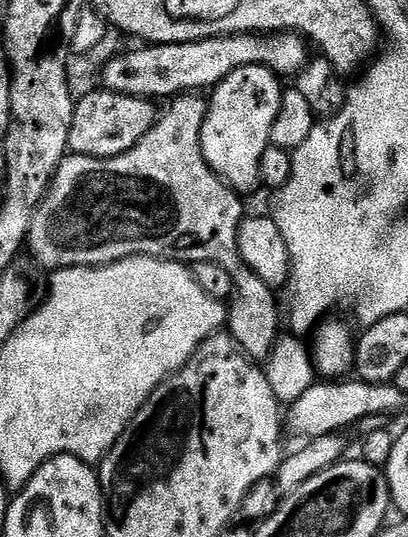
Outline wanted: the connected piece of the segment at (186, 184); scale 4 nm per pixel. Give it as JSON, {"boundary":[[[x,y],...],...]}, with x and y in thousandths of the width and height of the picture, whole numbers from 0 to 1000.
{"boundary":[[[441,179],[414,197],[422,199],[404,212],[400,207],[385,218],[382,229],[368,238],[368,246],[358,246],[358,253],[348,253],[341,268],[311,279],[306,287],[292,287],[277,294],[233,294],[230,291],[211,291],[208,287],[169,285],[147,300],[147,309],[118,346],[118,356],[108,361],[108,371],[91,380],[88,393],[78,397],[78,408],[69,425],[69,441],[64,445],[66,471],[91,495],[118,507],[159,503],[162,499],[181,499],[184,495],[267,495],[272,488],[294,488],[304,480],[338,480],[346,477],[358,480],[400,480],[417,488],[449,488],[453,492],[473,488],[522,488],[525,492],[534,492],[544,499],[554,499],[554,507],[564,507],[574,534],[566,557],[554,570],[556,620],[569,624],[571,633],[576,633],[581,644],[588,648],[591,659],[620,670],[654,669],[657,659],[667,652],[667,642],[681,628],[681,613],[676,615],[676,555],[667,549],[674,546],[669,534],[654,533],[642,521],[632,521],[632,514],[600,492],[588,475],[581,439],[588,430],[588,417],[603,404],[598,384],[588,378],[596,376],[591,363],[566,354],[510,311],[505,298],[495,291],[495,231],[500,229],[500,207],[505,203],[502,184],[490,179]]]}

